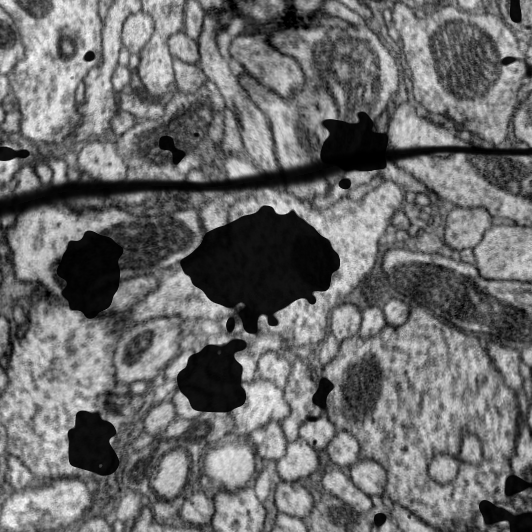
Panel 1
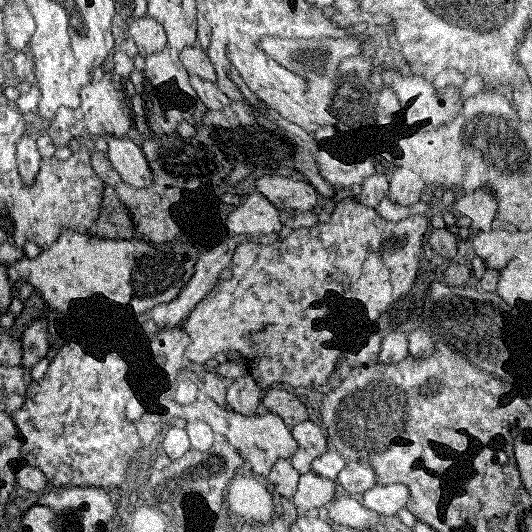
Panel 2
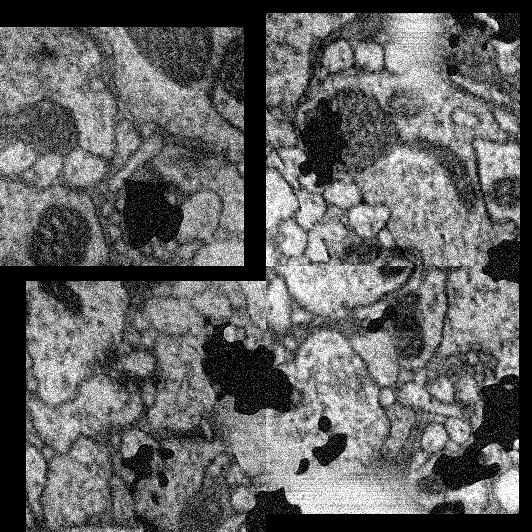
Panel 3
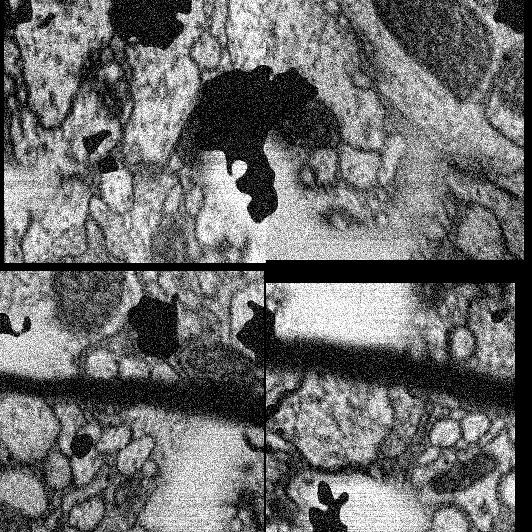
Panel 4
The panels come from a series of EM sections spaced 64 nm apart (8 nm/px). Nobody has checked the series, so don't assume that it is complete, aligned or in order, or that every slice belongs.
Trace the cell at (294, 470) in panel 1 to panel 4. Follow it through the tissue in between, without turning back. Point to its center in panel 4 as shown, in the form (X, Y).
(85, 467)

